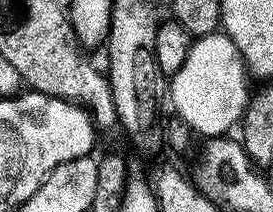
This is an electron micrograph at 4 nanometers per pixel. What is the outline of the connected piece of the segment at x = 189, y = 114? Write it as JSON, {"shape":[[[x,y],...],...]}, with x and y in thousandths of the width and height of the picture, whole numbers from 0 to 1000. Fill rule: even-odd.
{"shape":[[[821,151],[755,160],[740,179],[711,179],[696,203],[689,283],[659,311],[652,335],[619,373],[615,462],[637,476],[637,519],[656,561],[685,585],[714,637],[740,632],[744,656],[795,651],[846,627],[842,613],[875,590],[886,538],[901,524],[901,486],[923,458],[923,420],[901,392],[908,335],[897,292],[886,288],[886,255],[864,226],[864,208]]]}

